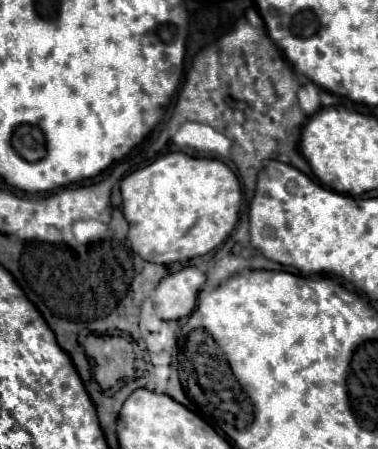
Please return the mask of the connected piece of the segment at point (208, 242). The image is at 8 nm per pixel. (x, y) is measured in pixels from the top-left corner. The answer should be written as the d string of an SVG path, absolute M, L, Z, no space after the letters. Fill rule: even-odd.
M168 153L144 169L138 169L122 179L122 211L128 221L128 237L132 249L150 263L170 265L188 261L216 249L232 233L240 209L240 183L236 175L218 159L196 159L184 153Z

